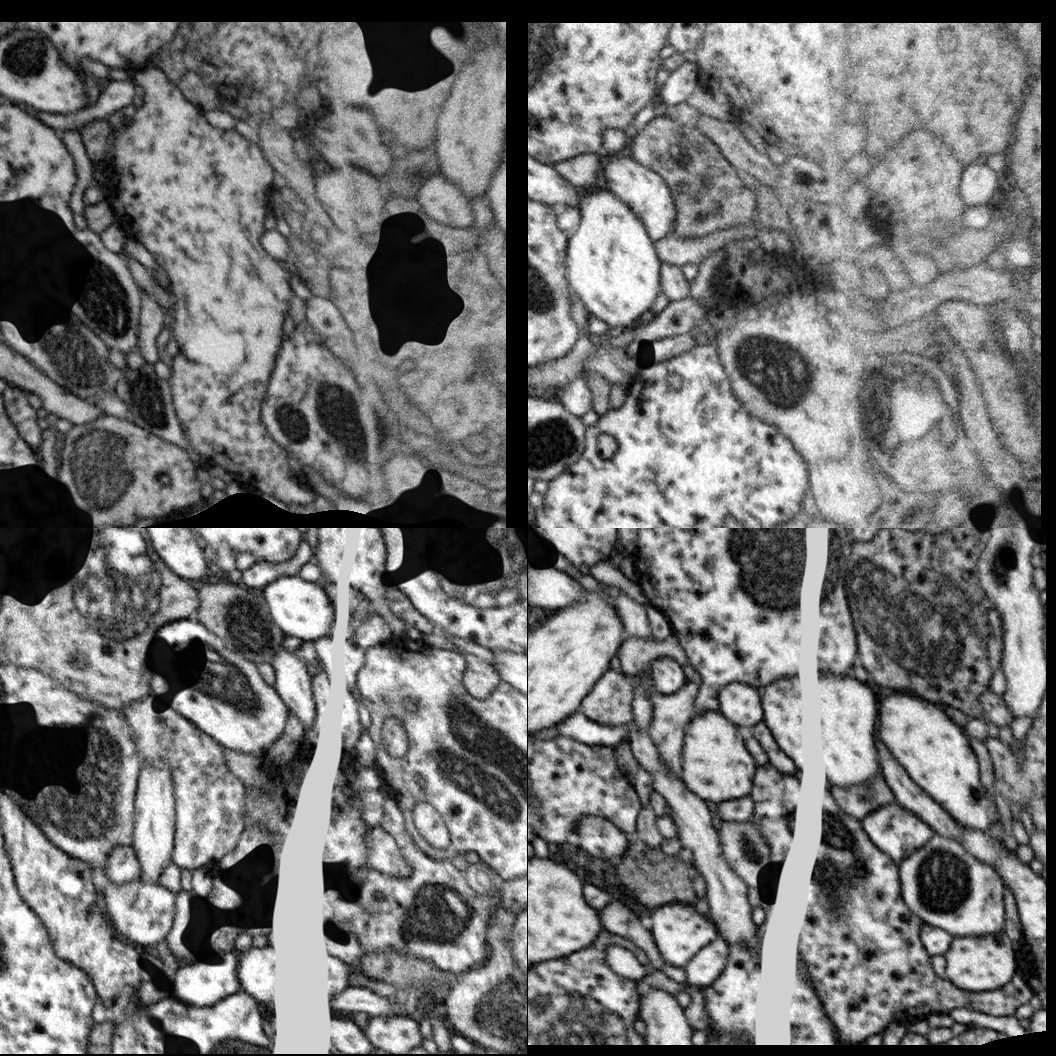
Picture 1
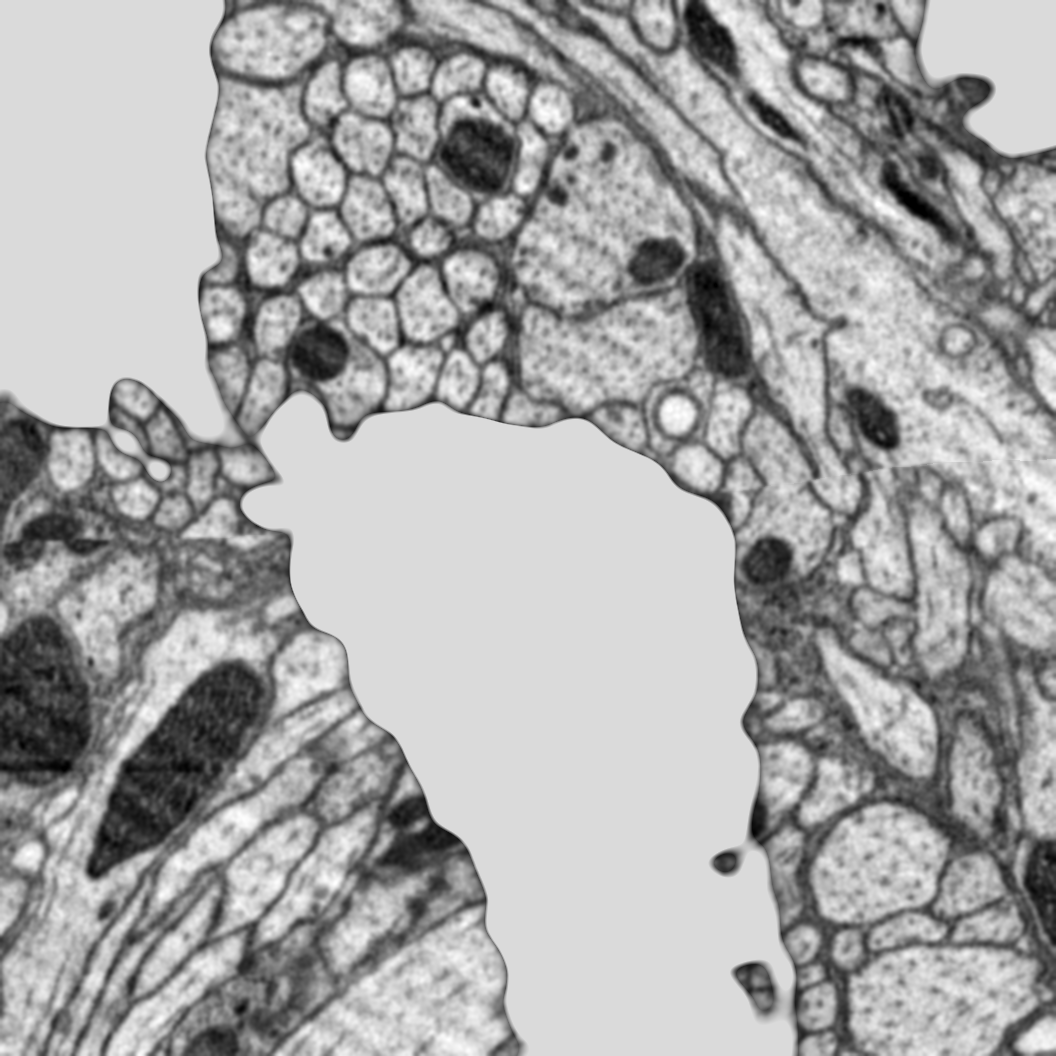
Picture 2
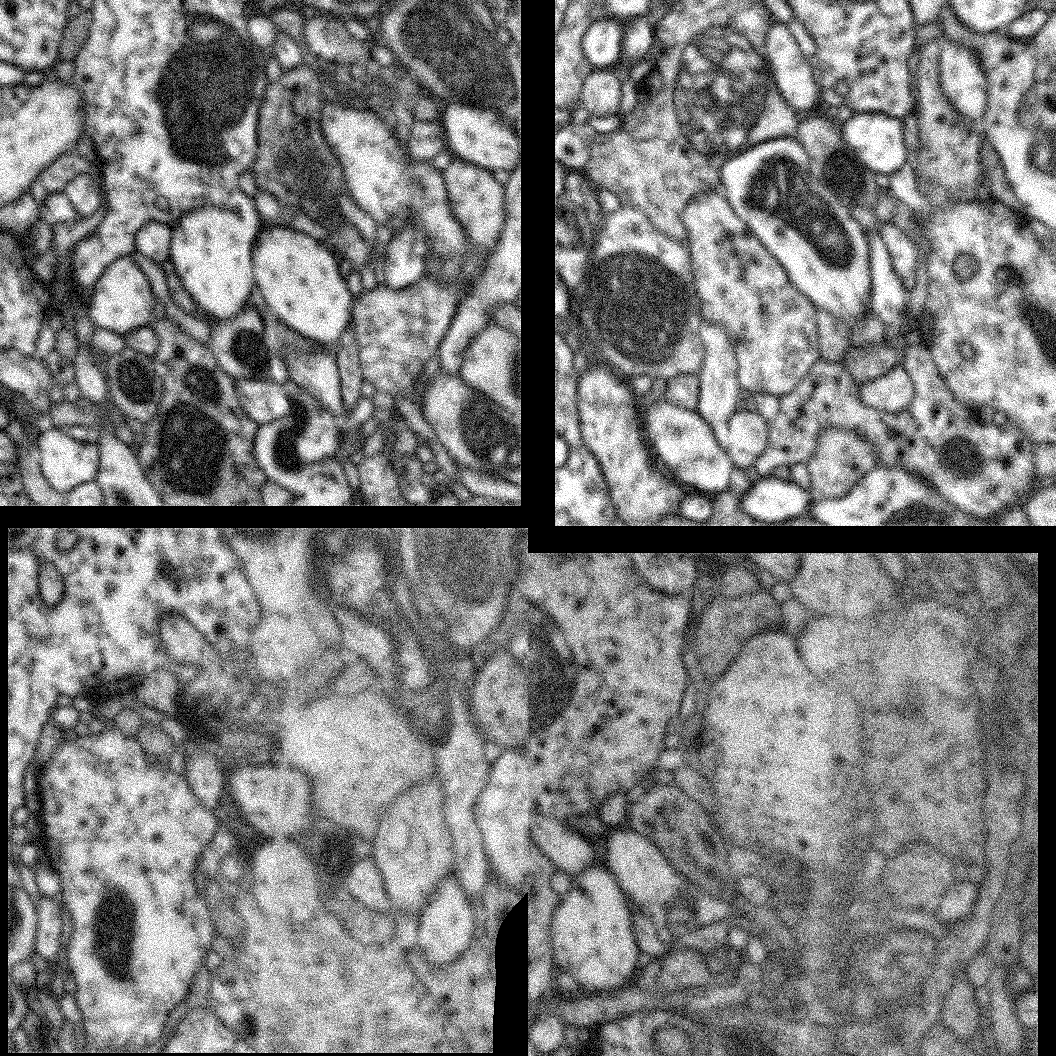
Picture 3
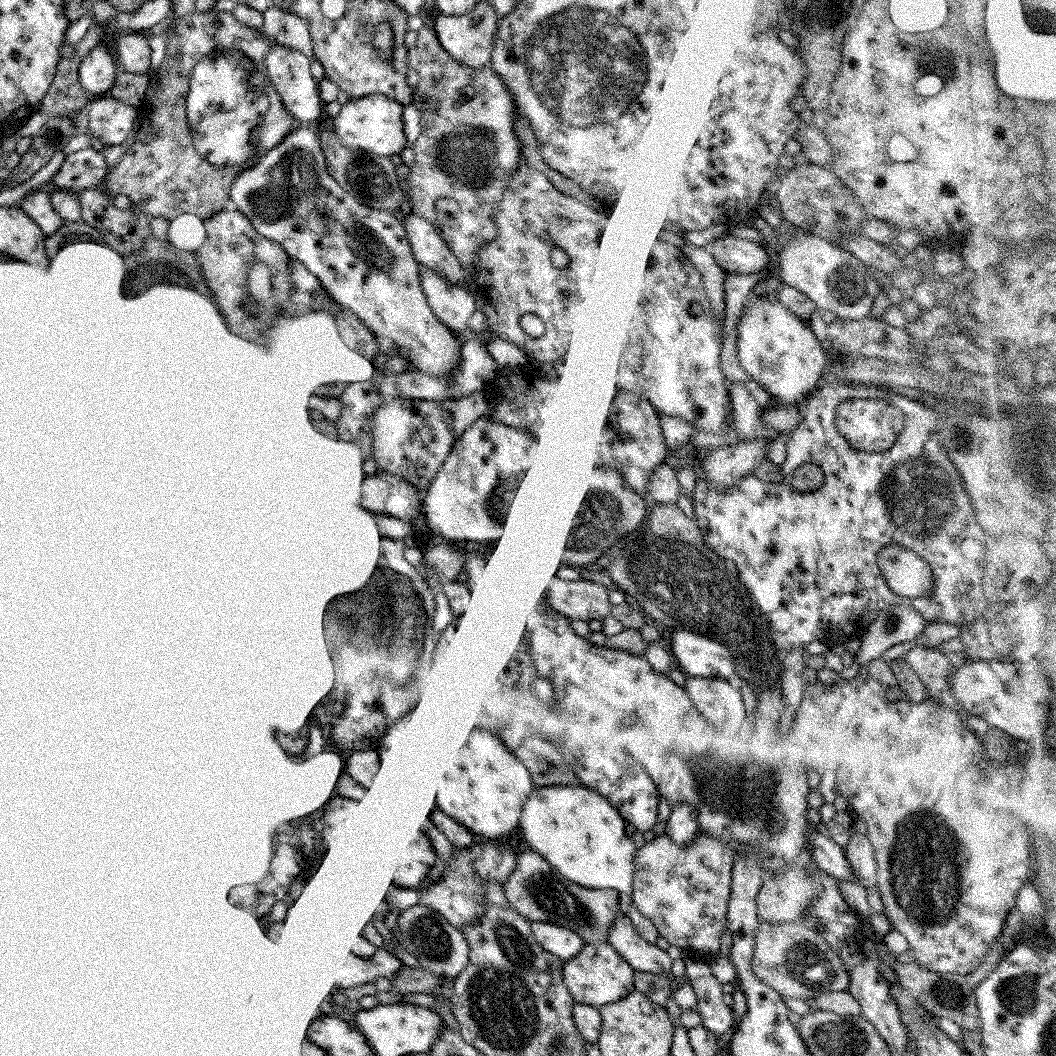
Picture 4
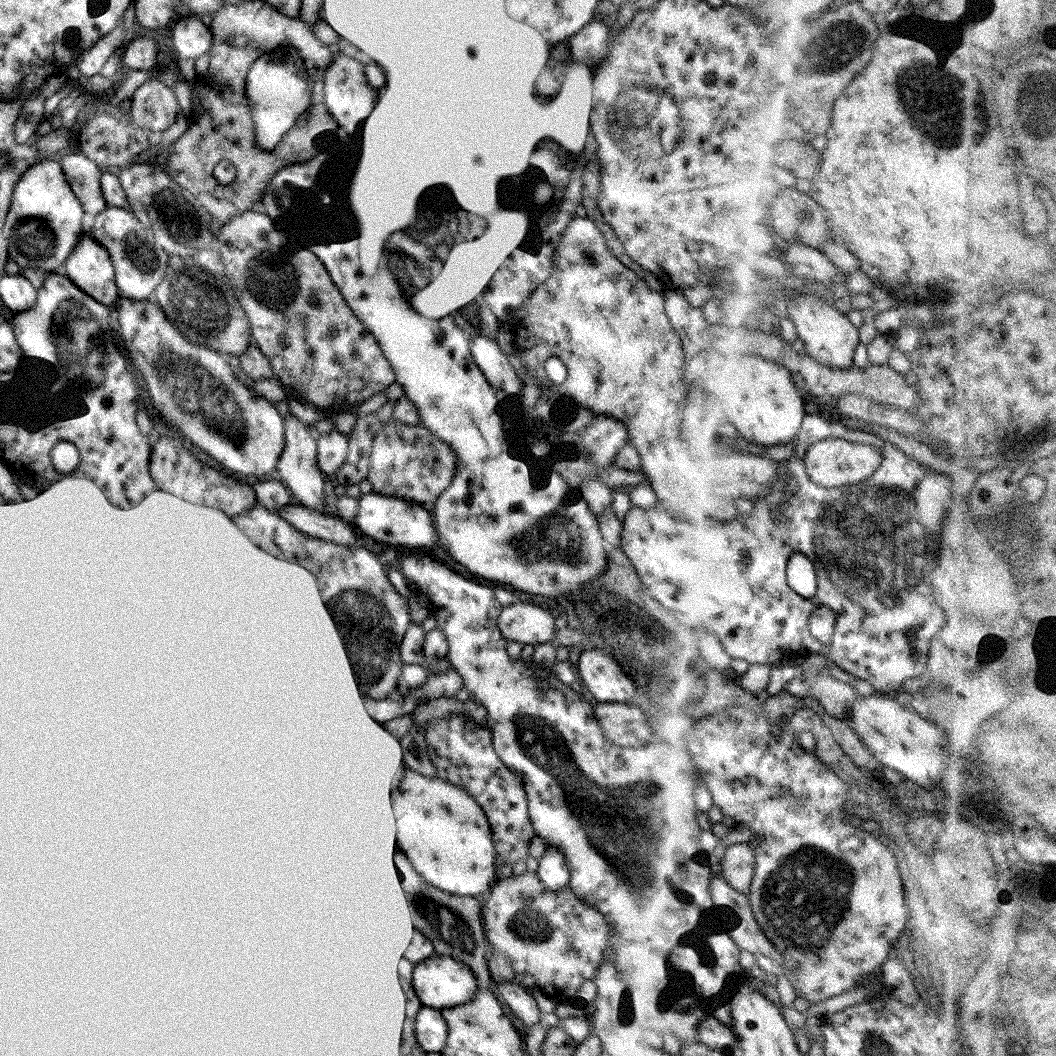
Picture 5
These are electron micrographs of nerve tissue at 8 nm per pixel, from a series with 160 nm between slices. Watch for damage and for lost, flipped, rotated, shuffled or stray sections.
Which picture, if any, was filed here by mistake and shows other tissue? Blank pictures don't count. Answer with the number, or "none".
2

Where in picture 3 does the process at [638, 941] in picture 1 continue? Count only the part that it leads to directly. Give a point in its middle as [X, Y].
[38, 490]

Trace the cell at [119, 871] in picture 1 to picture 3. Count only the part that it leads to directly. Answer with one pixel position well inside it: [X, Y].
[683, 391]

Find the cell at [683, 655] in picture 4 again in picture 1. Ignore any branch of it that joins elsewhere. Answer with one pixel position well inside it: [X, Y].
[24, 67]

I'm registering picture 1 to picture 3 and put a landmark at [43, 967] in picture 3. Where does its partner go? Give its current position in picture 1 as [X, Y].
[148, 343]

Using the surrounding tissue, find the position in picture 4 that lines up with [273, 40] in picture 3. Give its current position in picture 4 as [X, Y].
[436, 578]

